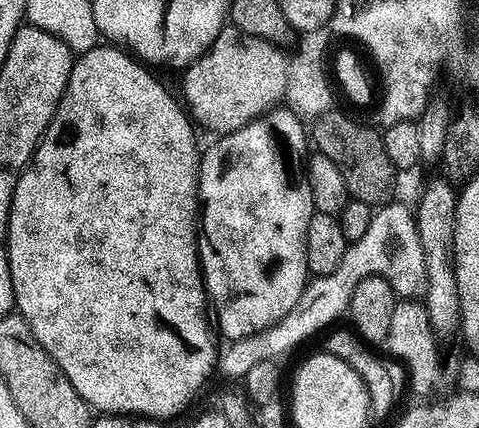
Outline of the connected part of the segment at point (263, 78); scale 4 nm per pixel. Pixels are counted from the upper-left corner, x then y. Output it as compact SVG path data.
M232 26L221 29L213 45L198 60L184 69L185 98L188 109L198 121L202 120L215 134L234 132L251 121L257 120L267 112L272 112L286 99L288 76L291 71L289 60L280 52L278 45L272 40L264 40L258 36L248 36Z

